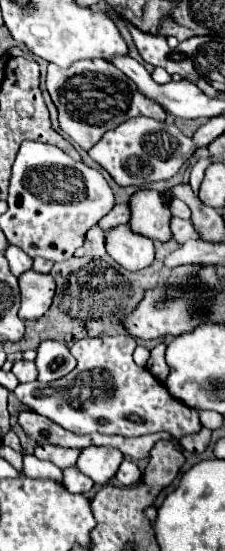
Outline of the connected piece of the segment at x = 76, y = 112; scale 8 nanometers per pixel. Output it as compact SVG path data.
M100 58L80 60L66 70L58 68L56 64L48 64L46 88L58 108L58 120L62 130L84 150L94 146L104 136L104 132L116 128L128 118L148 116L160 122L166 120L166 112L162 106L156 106L156 102L144 98L144 94L136 90L136 84L124 72Z

